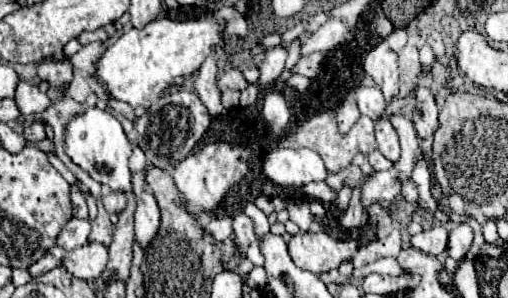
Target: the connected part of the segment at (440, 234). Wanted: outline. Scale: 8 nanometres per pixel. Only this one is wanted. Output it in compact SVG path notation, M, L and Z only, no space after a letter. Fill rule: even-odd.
M437 223L433 229L429 231L421 231L411 237L411 245L423 253L429 253L429 255L441 255L447 251L447 229Z

